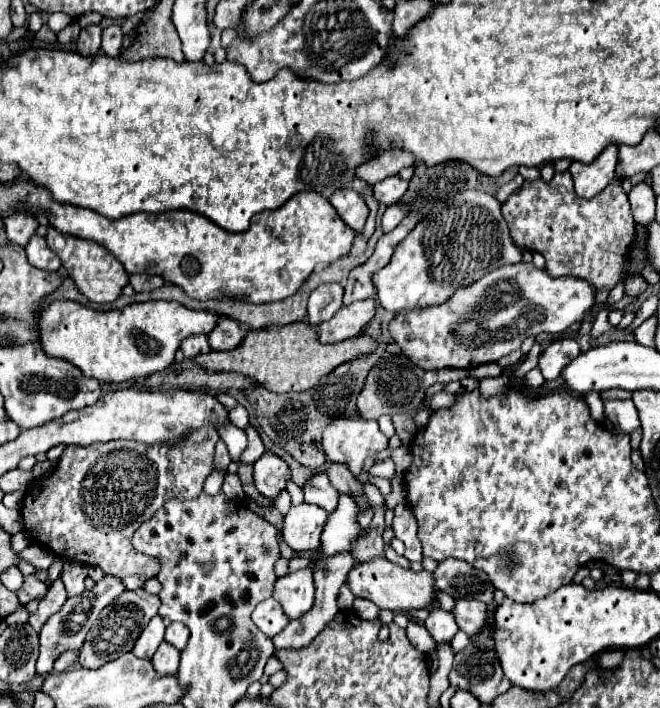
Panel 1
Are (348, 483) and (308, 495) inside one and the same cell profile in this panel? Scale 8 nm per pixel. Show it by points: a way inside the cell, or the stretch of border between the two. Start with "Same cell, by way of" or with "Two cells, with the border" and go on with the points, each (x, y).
Two cells, with the border (322, 470), (325, 472), (325, 475), (327, 475), (327, 477), (329, 478), (331, 485), (334, 485), (340, 494)

